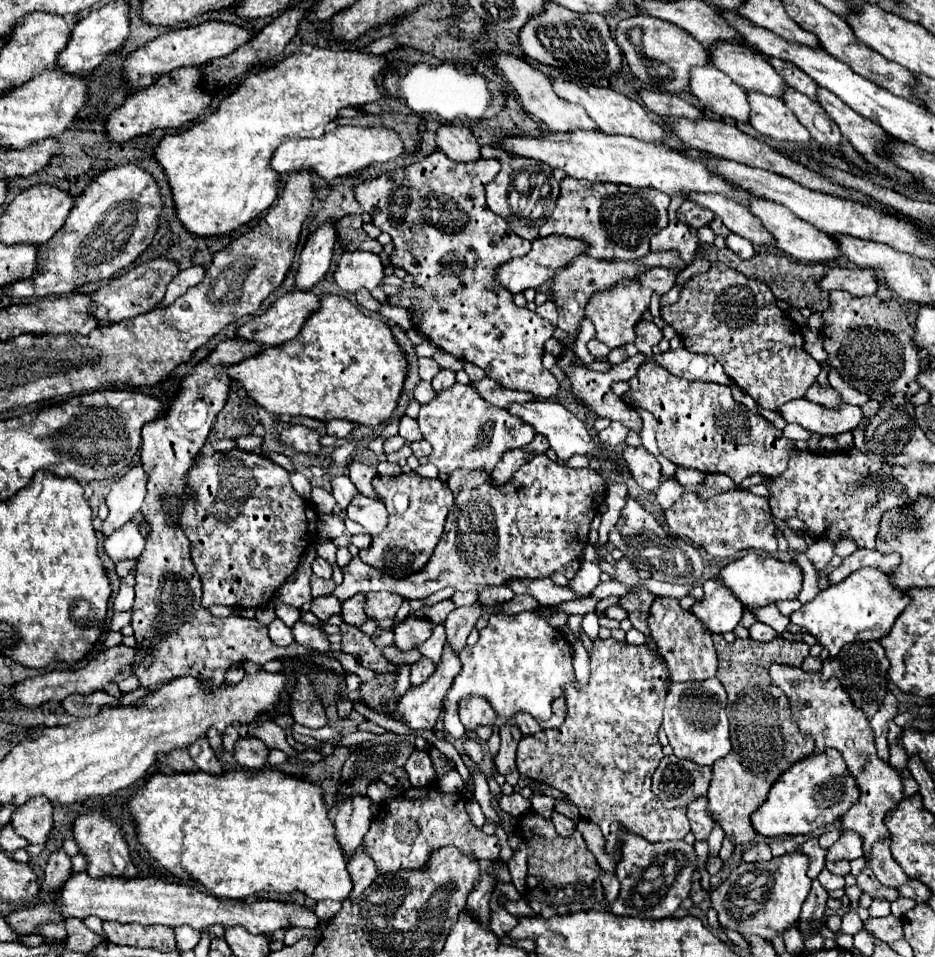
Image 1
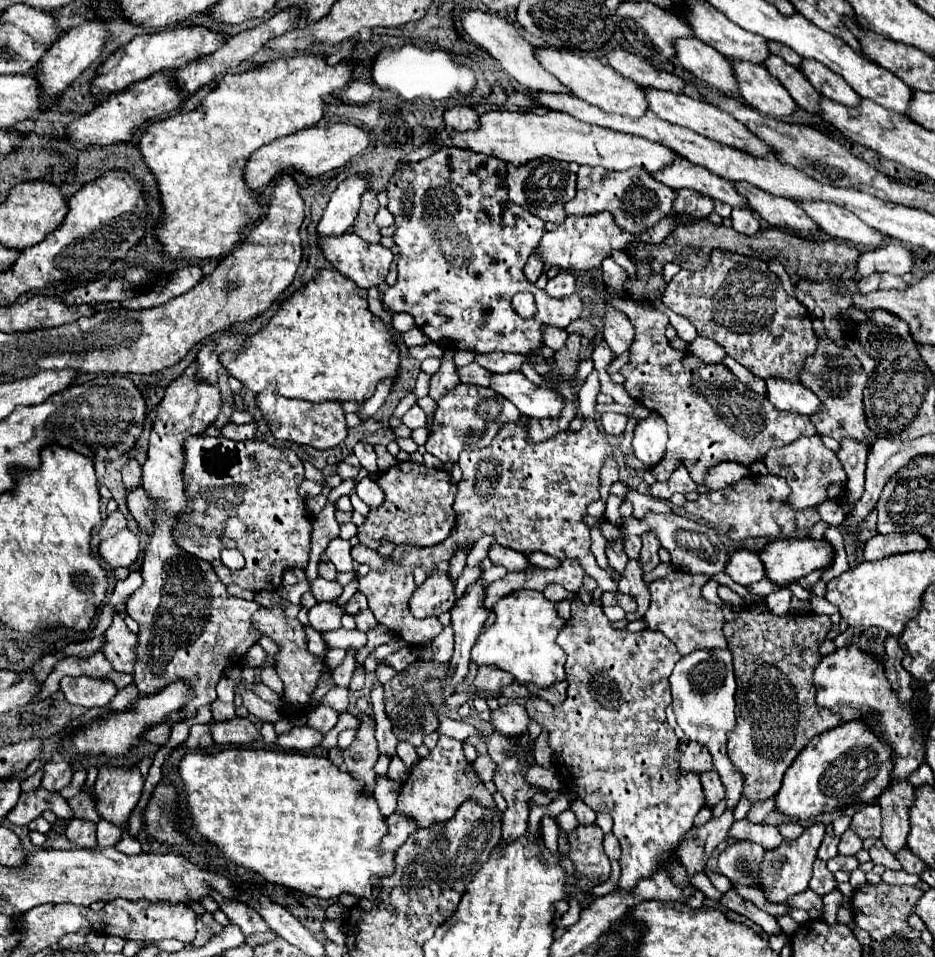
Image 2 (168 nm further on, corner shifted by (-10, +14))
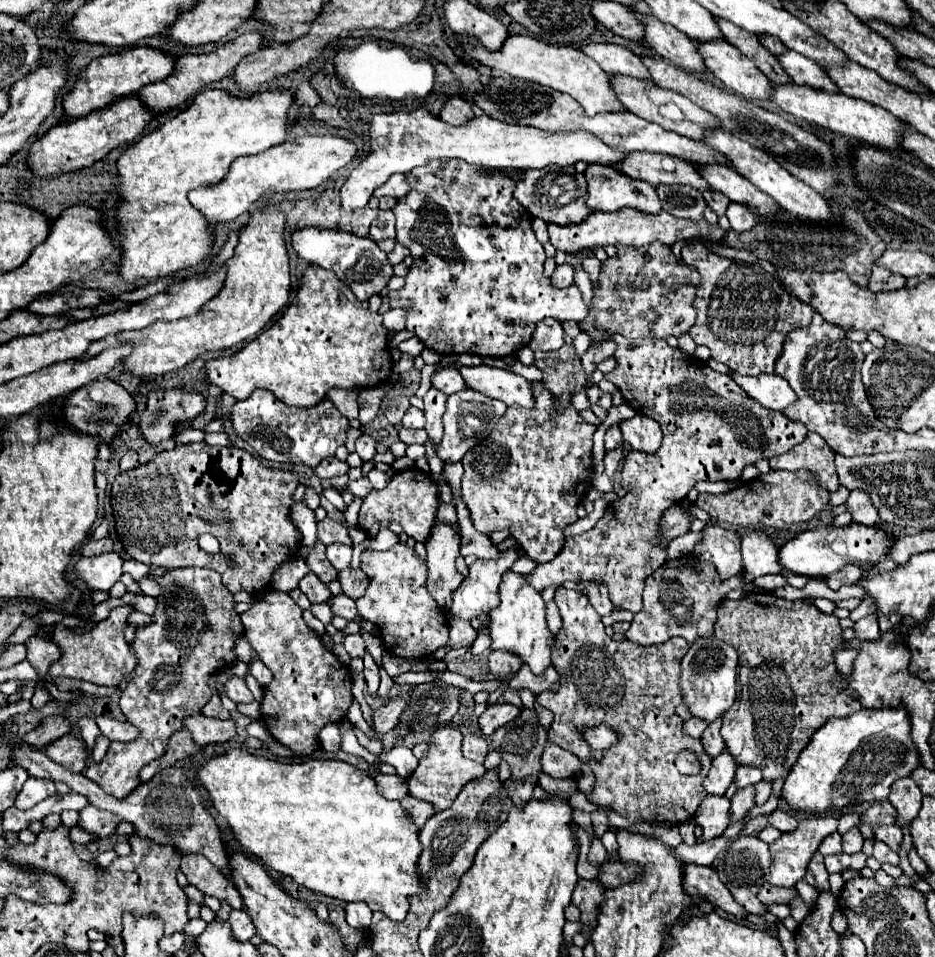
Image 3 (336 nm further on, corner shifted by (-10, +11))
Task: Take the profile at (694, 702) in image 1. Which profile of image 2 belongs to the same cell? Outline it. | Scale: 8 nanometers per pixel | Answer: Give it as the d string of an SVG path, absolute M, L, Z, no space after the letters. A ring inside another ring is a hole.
M696 650L688 656L682 656L670 674L670 688L678 726L690 740L702 742L702 746L710 750L714 768L718 770L718 774L722 776L722 784L726 786L726 808L734 810L742 796L742 780L736 780L736 772L728 760L726 748L727 733L736 726L736 680L730 650Z

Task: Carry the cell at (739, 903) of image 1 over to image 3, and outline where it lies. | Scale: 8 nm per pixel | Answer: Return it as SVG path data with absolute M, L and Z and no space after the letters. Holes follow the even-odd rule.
M806 817L798 821L798 827L790 833L782 833L780 839L776 839L770 845L770 853L772 853L772 865L770 865L770 883L778 885L778 887L794 887L806 873L808 861L812 859L812 855L818 851L818 845L822 843L822 839L830 833L836 831L838 819L834 817Z

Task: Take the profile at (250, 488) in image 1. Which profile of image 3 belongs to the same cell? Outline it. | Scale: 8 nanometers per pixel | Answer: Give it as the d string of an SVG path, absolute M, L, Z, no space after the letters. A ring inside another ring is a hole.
M204 441L178 445L172 451L158 453L146 465L120 473L114 479L110 489L114 531L124 551L148 567L208 567L222 575L222 583L230 593L256 593L270 587L274 571L298 549L300 531L290 521L292 493L296 487L298 475L264 467L260 459L242 449L210 447ZM202 533L210 533L220 541L220 553L210 555L198 547L198 535Z

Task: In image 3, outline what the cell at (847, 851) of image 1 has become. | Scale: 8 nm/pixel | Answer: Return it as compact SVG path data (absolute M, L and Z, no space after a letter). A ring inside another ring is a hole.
M878 801L874 803L864 815L862 815L862 821L870 823L872 827L876 825L894 825L894 817L896 817L896 809L894 805L890 805L890 801Z

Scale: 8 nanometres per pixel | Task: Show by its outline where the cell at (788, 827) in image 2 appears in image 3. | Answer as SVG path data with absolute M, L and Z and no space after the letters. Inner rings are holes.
M778 807L776 811L772 811L772 813L768 815L768 825L780 829L782 833L788 833L788 831L794 831L794 829L796 829L798 819L796 819L794 815L790 815L790 813L786 813L784 809Z

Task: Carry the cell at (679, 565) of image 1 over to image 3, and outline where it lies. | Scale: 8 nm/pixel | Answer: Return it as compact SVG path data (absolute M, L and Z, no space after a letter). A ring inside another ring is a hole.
M708 525L702 533L704 533L704 541L696 545L694 555L700 559L712 561L722 579L742 573L740 535L720 525L718 527Z

